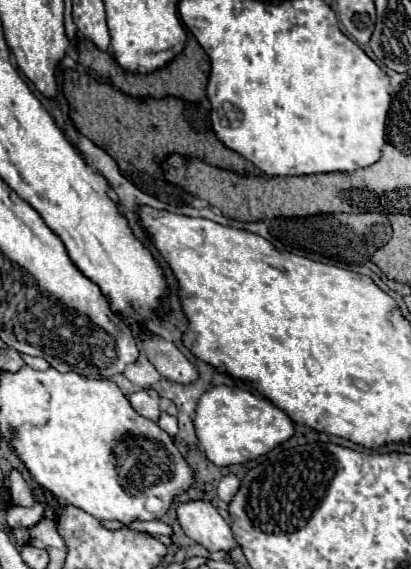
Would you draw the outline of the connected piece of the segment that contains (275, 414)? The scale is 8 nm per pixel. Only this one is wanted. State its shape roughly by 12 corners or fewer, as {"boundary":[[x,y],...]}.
{"boundary":[[228,385],[200,397],[194,429],[218,467],[294,435],[282,409]]}

